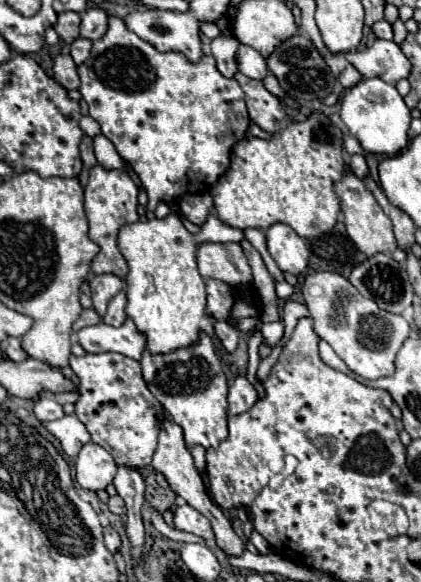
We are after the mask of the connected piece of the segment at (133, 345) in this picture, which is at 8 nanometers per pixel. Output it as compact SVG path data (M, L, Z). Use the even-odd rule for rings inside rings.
M127 319L123 327L111 327L103 321L91 327L83 327L77 331L77 343L85 349L85 353L115 351L131 359L141 359L145 349L143 335L135 331L135 323L131 323L131 319Z

